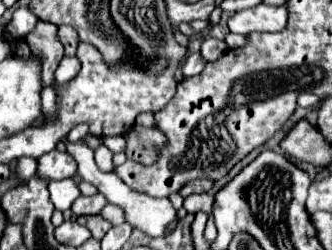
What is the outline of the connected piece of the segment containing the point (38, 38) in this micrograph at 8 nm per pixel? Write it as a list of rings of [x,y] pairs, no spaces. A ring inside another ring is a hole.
[[[39,21],[35,29],[25,37],[31,53],[41,55],[41,81],[43,85],[53,83],[55,67],[59,65],[63,53],[63,43],[57,37],[57,27],[47,21]]]

